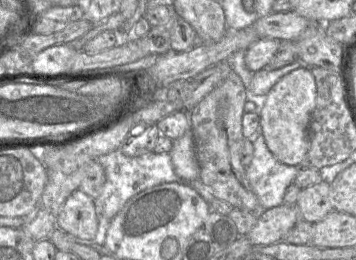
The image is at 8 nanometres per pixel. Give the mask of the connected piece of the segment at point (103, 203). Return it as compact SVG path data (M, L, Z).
M119 149L97 158L105 172L105 184L100 196L95 199L101 217L112 220L125 204L134 196L151 187L180 182L195 190L209 205L215 199L200 179L185 181L179 178L173 169L170 153L151 152L138 157L124 155Z

